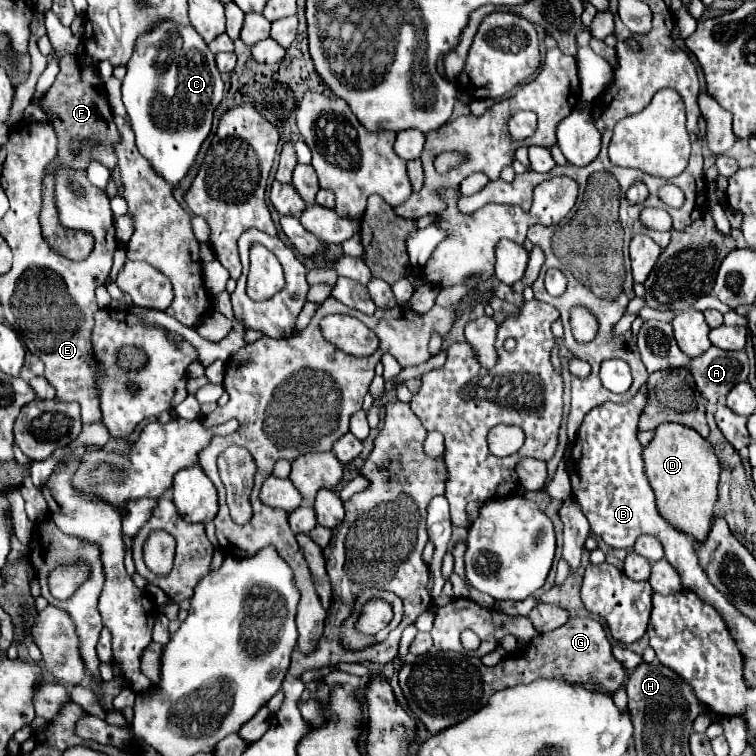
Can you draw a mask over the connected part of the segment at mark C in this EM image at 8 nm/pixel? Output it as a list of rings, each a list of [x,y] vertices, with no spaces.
[[[160,20],[152,26],[150,32],[138,36],[134,54],[126,68],[128,72],[122,80],[122,100],[136,132],[136,146],[140,154],[152,162],[154,170],[158,170],[158,174],[162,174],[162,178],[174,186],[186,176],[200,150],[200,144],[210,134],[212,112],[224,94],[224,84],[216,68],[214,54],[190,24],[182,26],[174,20]]]

